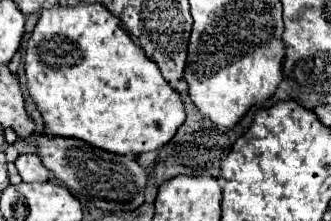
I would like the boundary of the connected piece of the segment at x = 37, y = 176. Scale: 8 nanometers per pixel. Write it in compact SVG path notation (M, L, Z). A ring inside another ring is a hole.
M24 154L16 160L16 168L24 182L46 182L50 180L48 168L40 162L36 154Z

